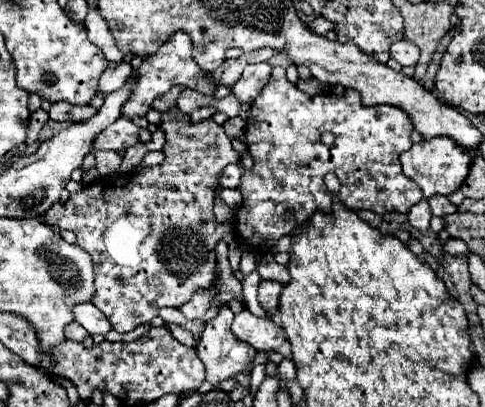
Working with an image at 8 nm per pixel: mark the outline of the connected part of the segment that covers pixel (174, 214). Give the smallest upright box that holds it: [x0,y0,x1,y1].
[43,109,241,333]

